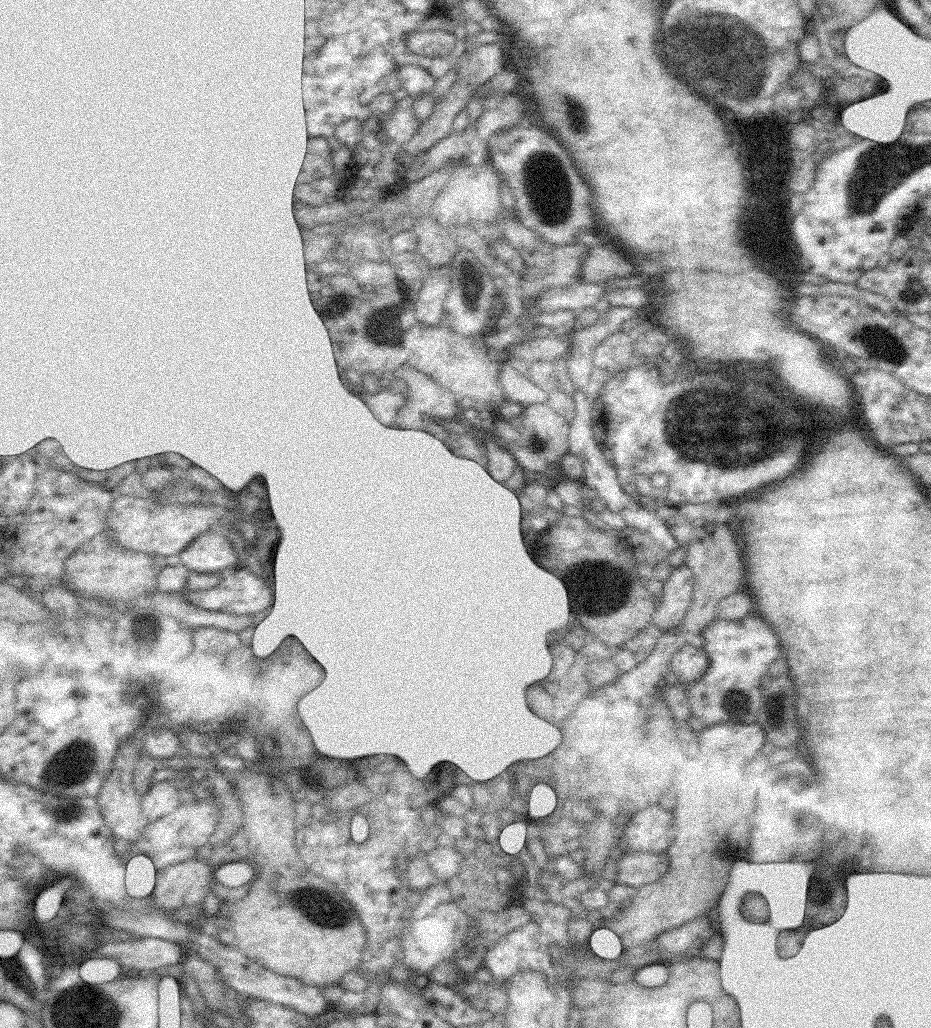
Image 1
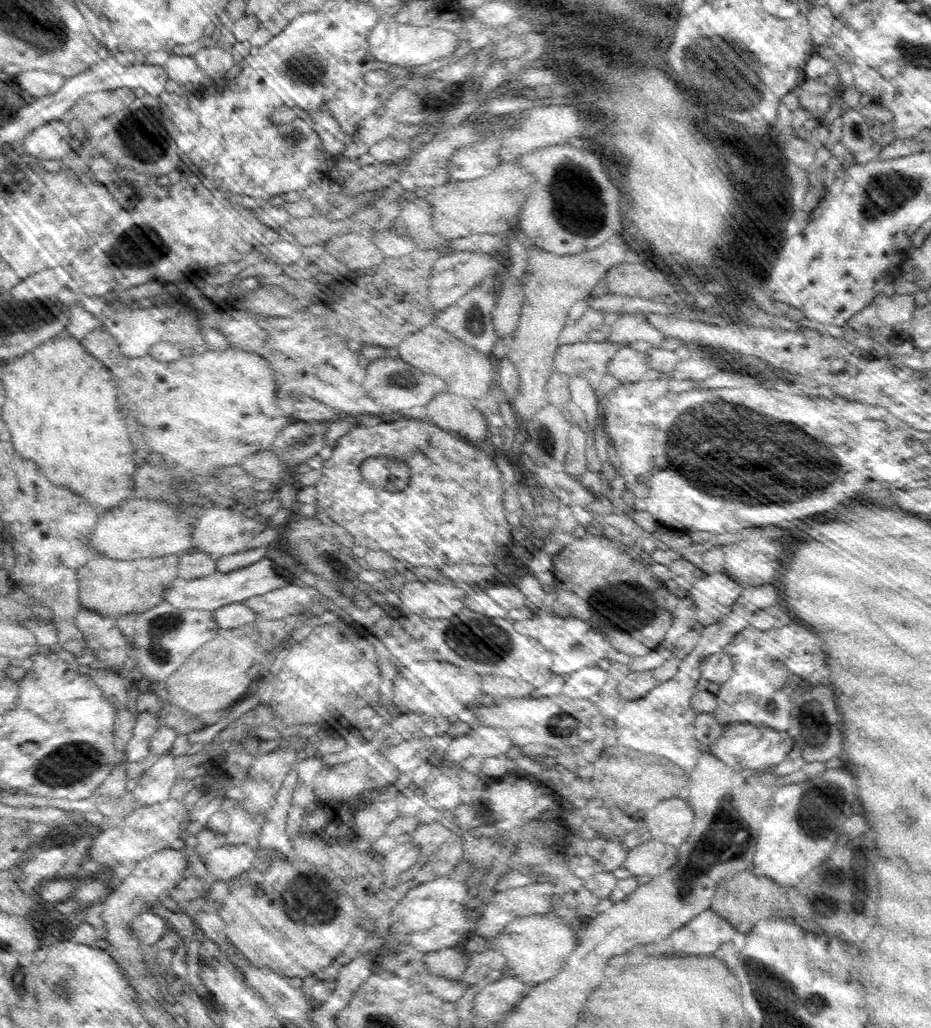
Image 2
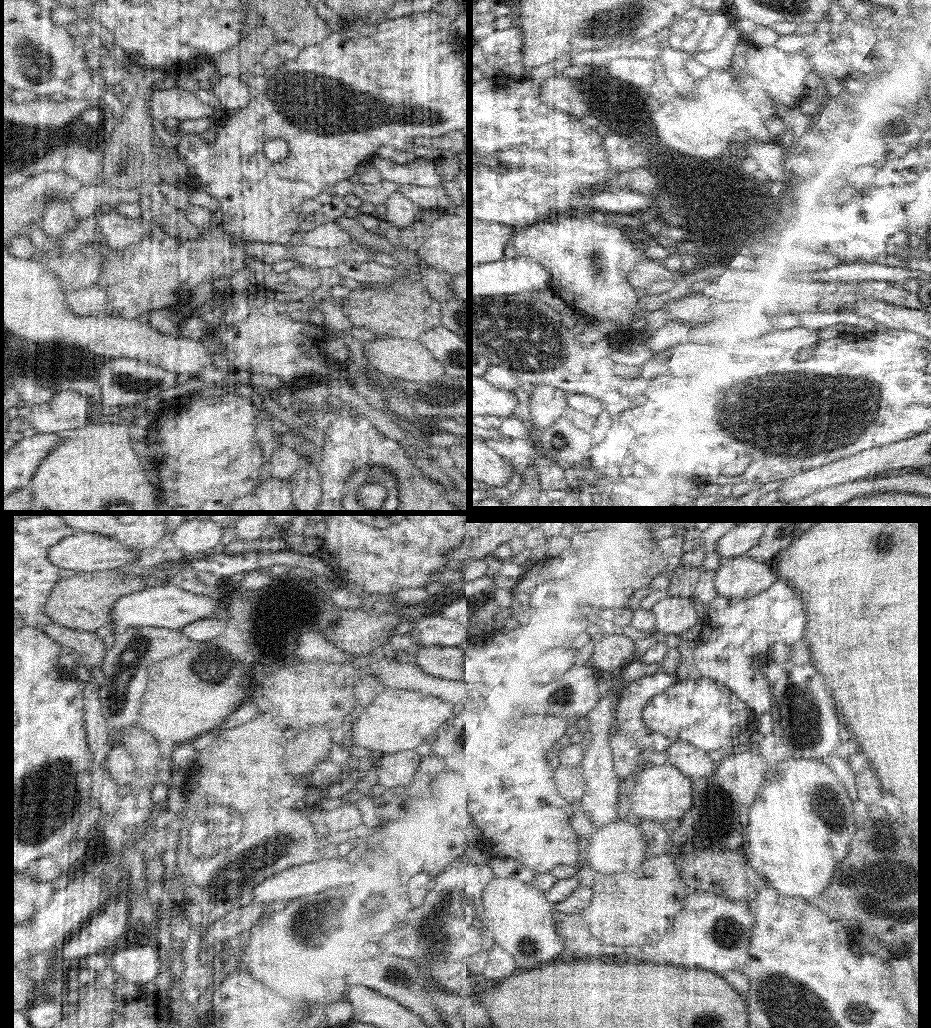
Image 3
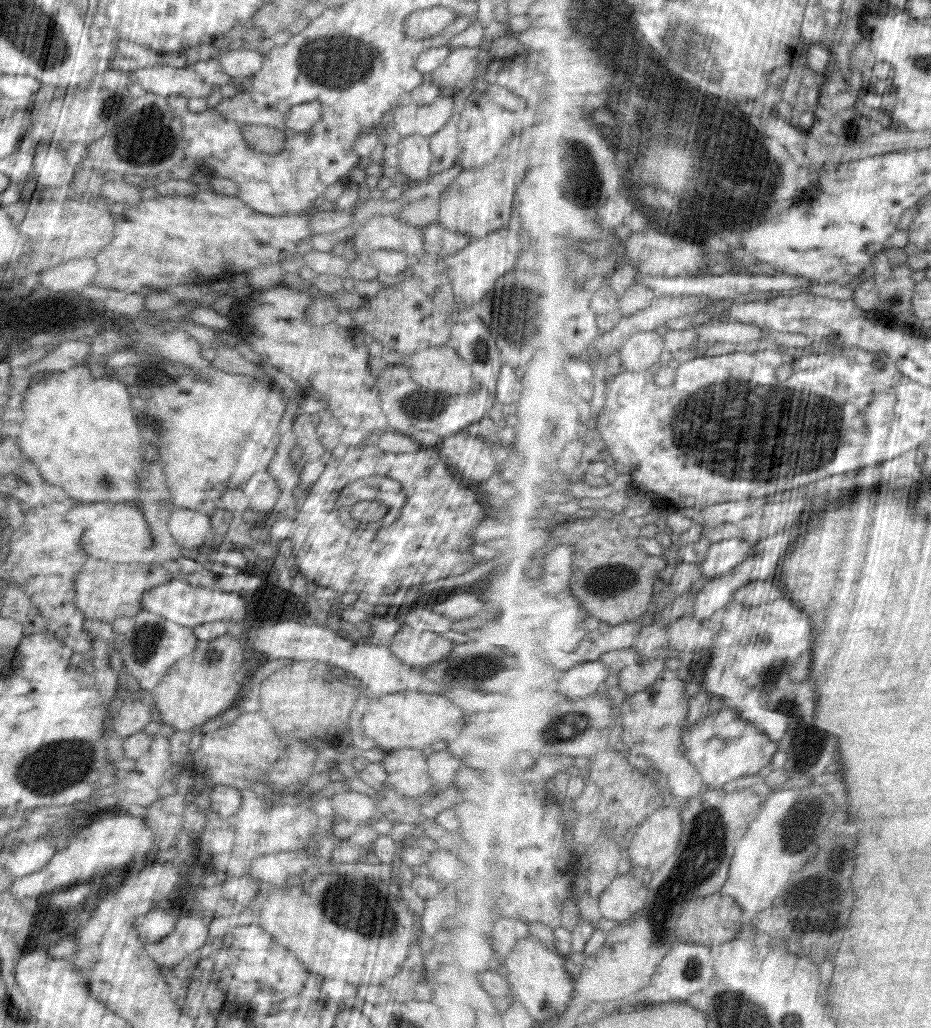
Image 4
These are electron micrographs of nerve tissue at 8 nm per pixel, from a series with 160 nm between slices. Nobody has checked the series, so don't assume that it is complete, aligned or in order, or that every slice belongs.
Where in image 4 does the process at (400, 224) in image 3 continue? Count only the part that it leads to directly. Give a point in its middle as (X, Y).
(415, 157)

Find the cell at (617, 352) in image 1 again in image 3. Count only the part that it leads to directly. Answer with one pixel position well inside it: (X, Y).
(683, 360)

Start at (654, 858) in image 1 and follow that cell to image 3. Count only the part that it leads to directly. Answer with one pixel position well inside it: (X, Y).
(619, 848)

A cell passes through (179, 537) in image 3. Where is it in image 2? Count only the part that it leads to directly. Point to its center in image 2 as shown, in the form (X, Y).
(223, 535)

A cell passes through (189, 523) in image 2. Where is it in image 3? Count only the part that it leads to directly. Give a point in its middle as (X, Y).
(88, 553)

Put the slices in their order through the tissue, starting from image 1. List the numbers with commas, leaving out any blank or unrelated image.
1, 2, 4, 3

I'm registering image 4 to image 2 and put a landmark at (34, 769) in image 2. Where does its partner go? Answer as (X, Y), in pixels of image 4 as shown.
(22, 766)

